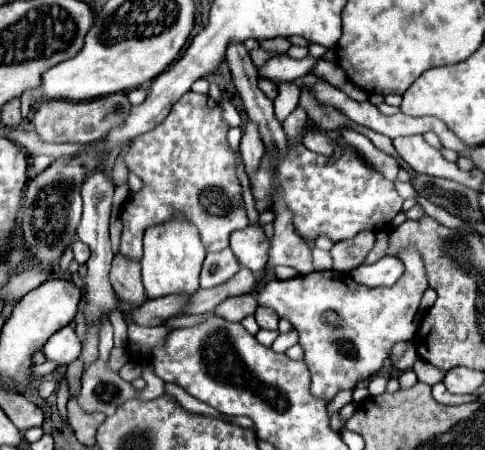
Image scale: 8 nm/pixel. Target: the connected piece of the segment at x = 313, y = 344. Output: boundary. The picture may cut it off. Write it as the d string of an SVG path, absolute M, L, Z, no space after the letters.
M401 252L399 258L405 264L405 276L391 288L365 288L355 284L345 272L323 270L299 274L289 280L273 278L255 294L259 306L273 308L279 318L289 320L299 332L299 344L305 350L305 364L311 372L311 394L315 398L331 402L337 392L353 390L361 380L381 370L397 342L413 340L417 332L413 318L429 284L417 252Z

